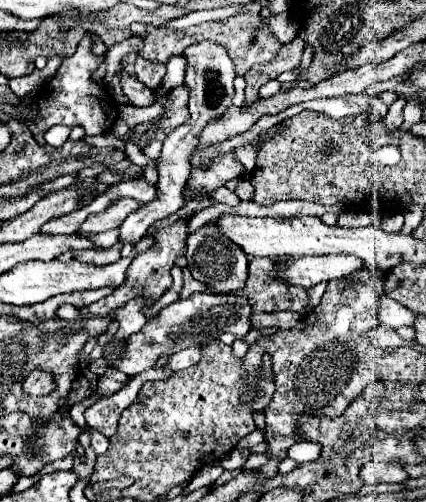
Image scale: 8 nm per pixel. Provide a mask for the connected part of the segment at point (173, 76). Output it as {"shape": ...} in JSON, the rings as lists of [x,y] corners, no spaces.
{"shape":[[[172,56],[172,60],[166,62],[168,74],[164,76],[164,84],[160,90],[156,90],[156,96],[168,94],[172,88],[184,84],[184,58],[182,56]]]}

